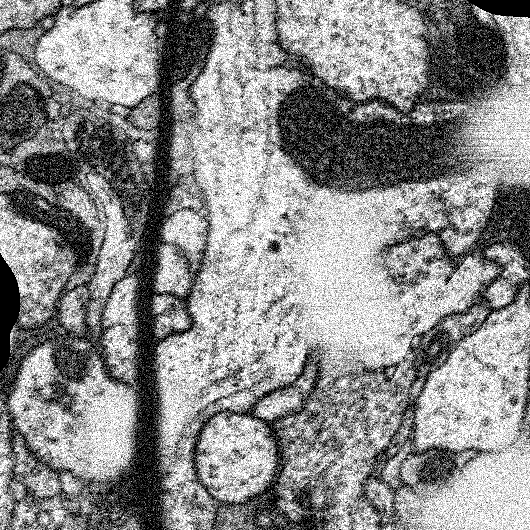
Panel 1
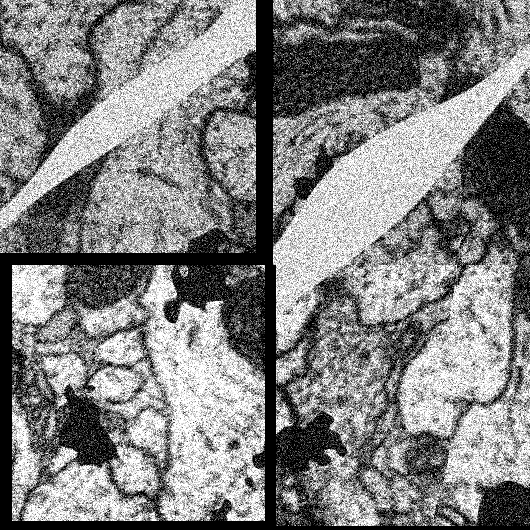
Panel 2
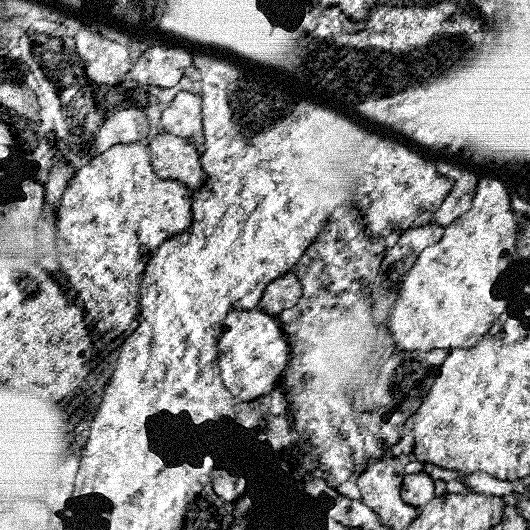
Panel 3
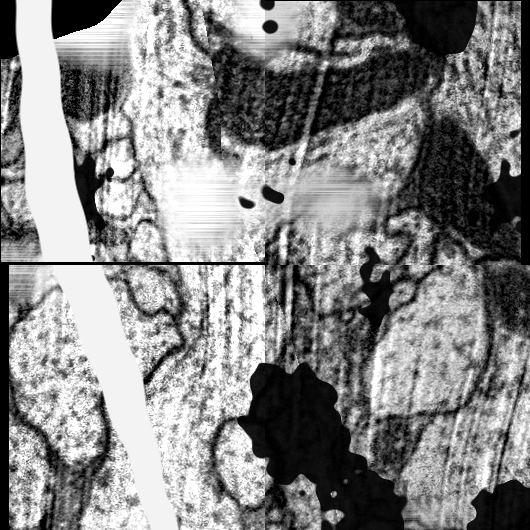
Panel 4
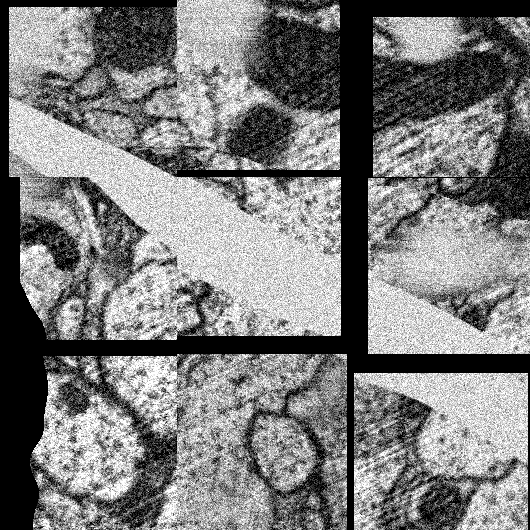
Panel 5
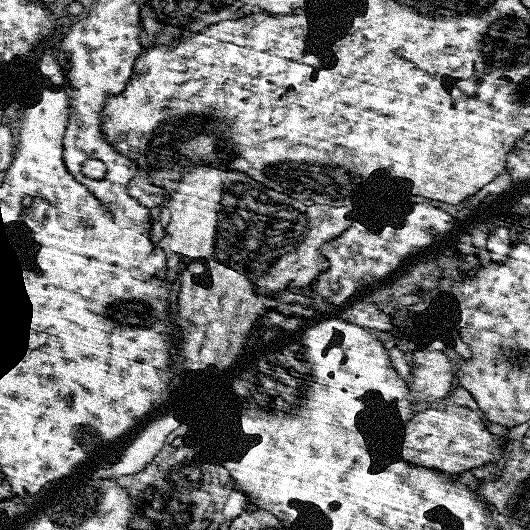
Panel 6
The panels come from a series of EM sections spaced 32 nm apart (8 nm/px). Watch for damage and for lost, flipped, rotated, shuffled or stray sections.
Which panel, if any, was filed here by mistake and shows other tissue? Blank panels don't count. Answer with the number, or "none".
6

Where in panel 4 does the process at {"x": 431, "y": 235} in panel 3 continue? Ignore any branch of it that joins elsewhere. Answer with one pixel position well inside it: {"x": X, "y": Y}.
{"x": 366, "y": 328}

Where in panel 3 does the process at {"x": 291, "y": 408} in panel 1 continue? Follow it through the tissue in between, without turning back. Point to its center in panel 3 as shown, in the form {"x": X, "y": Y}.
{"x": 281, "y": 295}

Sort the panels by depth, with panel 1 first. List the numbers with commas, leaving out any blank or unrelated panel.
1, 2, 4, 5, 3

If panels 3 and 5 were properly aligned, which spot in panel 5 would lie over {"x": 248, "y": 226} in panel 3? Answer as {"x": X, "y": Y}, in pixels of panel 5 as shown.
{"x": 257, "y": 330}

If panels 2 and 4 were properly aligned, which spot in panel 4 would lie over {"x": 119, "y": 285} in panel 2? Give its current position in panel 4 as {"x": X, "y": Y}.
{"x": 103, "y": 92}

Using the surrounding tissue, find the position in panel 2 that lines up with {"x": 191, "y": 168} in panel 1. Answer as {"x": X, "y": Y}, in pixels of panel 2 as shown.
{"x": 150, "y": 370}

